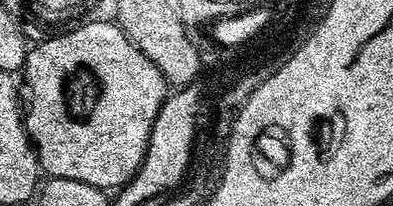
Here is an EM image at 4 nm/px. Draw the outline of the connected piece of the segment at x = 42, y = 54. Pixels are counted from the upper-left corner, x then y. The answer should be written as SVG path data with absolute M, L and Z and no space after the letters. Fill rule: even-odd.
M83 21L71 31L51 39L35 42L26 54L26 87L30 90L30 107L25 108L24 118L30 141L38 152L38 166L49 178L84 181L103 189L119 189L137 173L144 161L149 145L149 134L160 107L168 96L166 78L136 49L136 45L119 29L117 22L90 23ZM77 67L87 67L98 78L98 99L86 118L71 118L67 111L67 96L62 95L62 82Z

